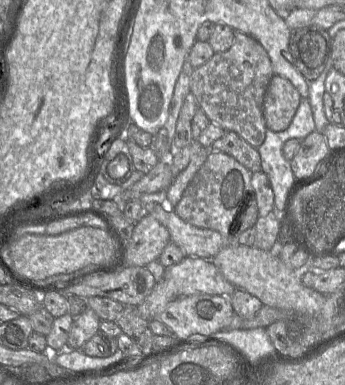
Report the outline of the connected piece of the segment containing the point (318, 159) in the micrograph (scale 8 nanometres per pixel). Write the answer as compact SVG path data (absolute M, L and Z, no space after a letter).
M313 131L302 139L300 148L290 161L295 178L304 179L316 173L329 150L322 132Z

